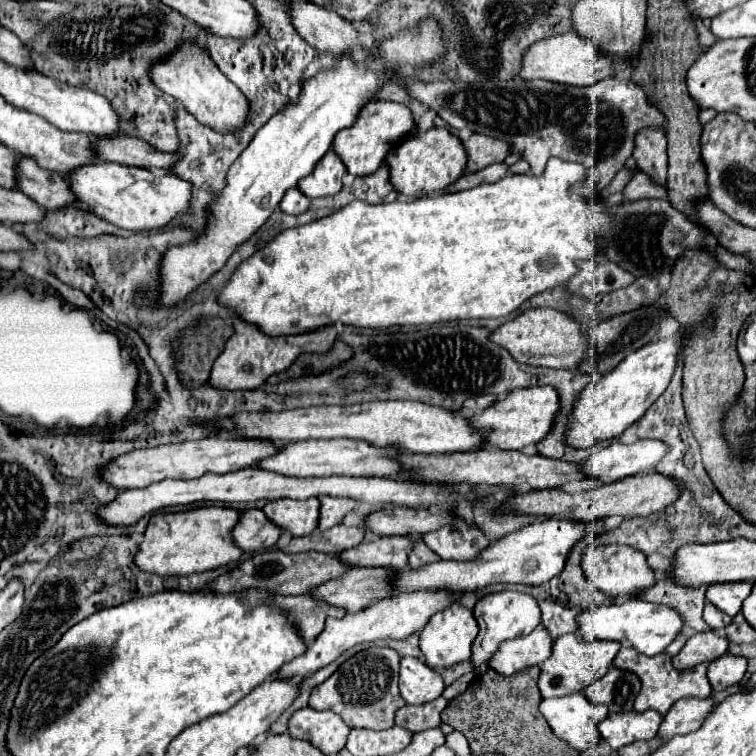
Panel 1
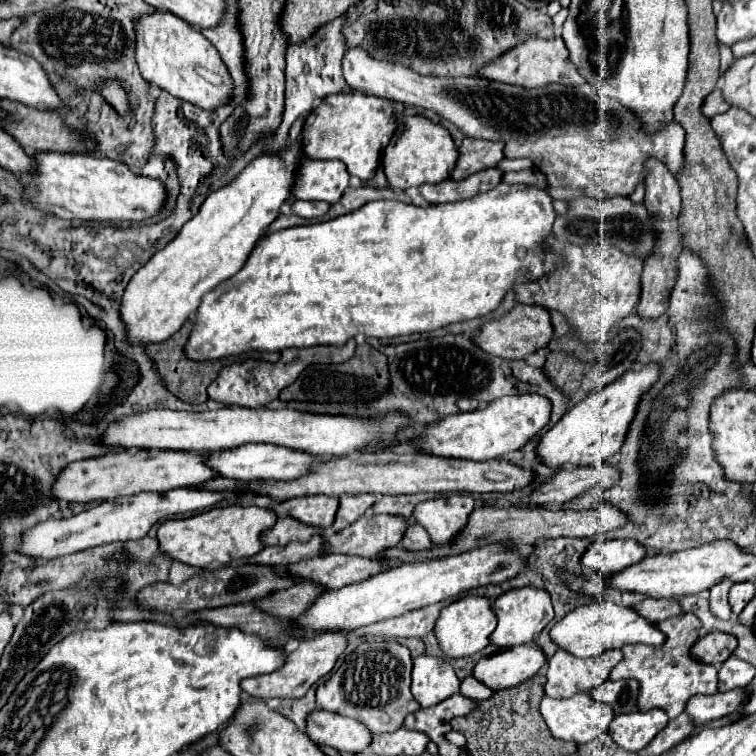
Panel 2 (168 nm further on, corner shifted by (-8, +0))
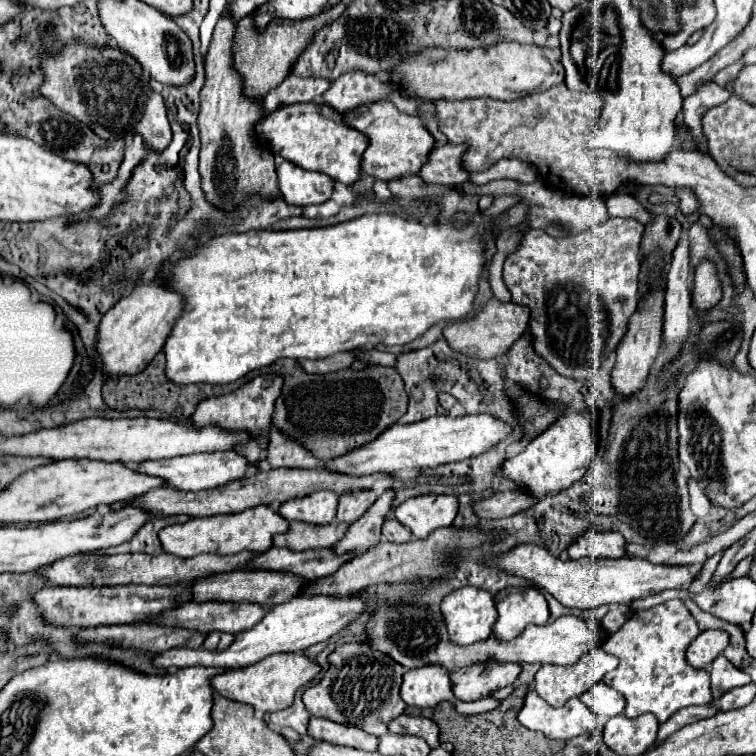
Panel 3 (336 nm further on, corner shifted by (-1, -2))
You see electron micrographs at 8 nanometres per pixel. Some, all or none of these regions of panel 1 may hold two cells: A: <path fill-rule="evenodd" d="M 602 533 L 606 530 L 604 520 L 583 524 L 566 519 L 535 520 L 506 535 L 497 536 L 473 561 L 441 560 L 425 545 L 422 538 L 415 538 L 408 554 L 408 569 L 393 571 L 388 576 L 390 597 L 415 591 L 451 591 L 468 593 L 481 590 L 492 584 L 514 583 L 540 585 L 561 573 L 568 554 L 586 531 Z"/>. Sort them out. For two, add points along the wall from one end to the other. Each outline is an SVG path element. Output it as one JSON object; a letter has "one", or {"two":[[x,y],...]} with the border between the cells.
{"A":{"two":[[439,559],[420,565],[417,568],[409,568]]}}

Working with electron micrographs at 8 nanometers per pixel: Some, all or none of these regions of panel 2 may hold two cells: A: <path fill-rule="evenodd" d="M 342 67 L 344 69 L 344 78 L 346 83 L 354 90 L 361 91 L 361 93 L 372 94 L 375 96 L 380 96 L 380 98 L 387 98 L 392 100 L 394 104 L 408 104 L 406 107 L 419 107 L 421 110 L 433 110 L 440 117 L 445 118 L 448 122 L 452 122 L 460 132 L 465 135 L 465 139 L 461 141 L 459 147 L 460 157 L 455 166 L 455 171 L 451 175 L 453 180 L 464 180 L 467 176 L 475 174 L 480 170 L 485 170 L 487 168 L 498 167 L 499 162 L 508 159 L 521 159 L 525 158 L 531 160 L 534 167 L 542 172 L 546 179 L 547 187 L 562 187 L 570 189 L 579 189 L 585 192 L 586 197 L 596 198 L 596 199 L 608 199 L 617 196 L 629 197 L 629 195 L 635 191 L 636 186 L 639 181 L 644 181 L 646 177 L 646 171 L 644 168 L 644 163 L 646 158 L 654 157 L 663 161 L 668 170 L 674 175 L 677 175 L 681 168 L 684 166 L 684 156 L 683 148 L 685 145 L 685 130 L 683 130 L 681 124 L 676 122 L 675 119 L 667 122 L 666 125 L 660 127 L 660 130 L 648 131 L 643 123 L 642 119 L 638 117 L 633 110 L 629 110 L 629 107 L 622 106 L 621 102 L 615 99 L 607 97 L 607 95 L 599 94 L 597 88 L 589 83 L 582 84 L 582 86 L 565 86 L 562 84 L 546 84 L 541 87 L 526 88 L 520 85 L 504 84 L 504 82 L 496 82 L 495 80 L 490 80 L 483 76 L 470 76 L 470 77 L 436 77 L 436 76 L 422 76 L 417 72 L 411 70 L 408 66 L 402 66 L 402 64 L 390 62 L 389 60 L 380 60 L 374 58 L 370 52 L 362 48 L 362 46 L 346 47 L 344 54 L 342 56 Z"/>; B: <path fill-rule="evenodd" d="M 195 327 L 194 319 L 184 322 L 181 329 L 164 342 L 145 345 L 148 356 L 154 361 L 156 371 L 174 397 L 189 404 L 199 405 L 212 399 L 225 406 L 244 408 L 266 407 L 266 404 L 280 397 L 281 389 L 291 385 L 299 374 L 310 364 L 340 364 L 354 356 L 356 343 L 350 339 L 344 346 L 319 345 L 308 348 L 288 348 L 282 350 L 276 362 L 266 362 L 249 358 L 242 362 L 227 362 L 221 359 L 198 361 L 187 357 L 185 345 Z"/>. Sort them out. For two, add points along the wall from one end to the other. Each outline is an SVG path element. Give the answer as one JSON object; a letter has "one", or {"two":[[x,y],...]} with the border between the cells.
{"A":{"two":[[465,137],[500,140],[505,157]]},"B":{"two":[[228,365],[225,365],[217,373],[216,378],[207,387],[208,398]]}}

